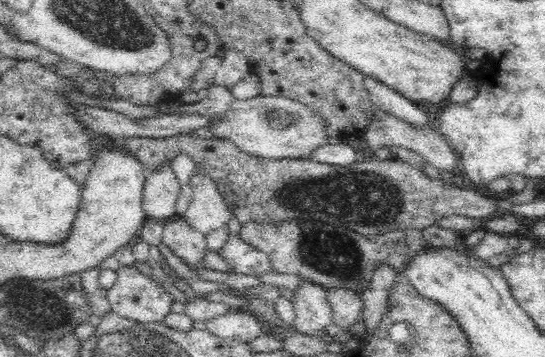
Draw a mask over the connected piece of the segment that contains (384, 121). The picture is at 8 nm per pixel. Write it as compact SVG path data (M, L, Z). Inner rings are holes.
M375 108L372 126L361 136L369 143L372 151L394 145L407 148L413 152L417 152L428 164L431 164L431 166L437 168L439 171L455 173L458 177L462 174L459 156L451 149L450 144L443 136L435 134L430 124L422 127L413 127L409 123Z

